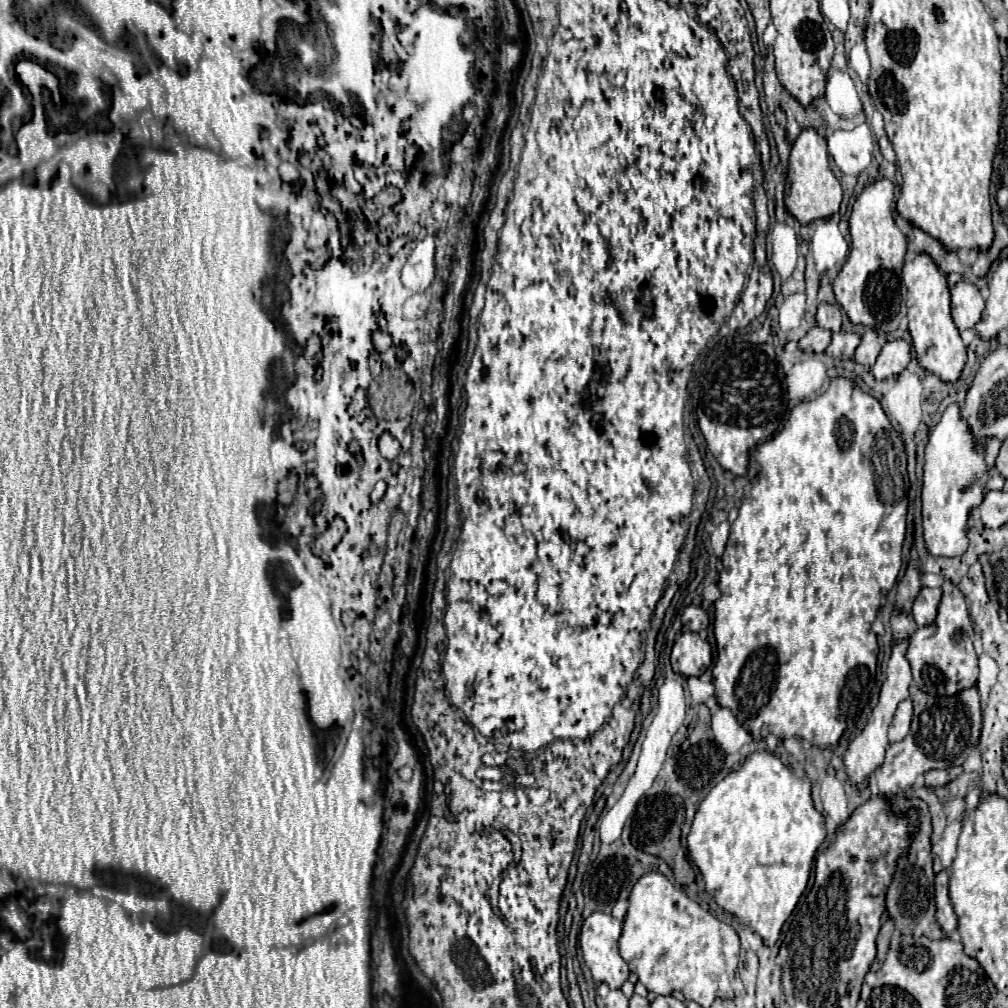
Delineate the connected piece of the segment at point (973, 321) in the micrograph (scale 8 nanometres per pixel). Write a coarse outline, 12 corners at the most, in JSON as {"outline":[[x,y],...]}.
{"outline":[[960,280],[950,290],[958,330],[974,328],[984,310],[980,290]]}

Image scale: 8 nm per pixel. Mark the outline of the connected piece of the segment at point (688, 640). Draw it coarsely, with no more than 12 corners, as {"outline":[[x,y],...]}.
{"outline":[[682,632],[672,652],[674,672],[702,676],[712,648],[696,632]]}

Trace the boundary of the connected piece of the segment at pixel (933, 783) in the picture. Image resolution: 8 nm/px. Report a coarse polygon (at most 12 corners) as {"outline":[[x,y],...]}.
{"outline":[[962,766],[928,770],[926,786],[946,786],[962,774]]}

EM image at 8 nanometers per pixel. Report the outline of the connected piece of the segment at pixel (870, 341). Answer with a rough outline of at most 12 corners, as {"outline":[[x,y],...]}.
{"outline":[[876,330],[862,334],[852,360],[862,366],[872,366],[880,354]]}

